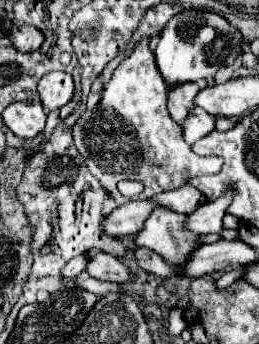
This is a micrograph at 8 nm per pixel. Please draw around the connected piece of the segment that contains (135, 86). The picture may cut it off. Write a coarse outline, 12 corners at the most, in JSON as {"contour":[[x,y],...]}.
{"contour":[[141,39],[73,141],[117,205],[117,181],[157,195],[215,175],[165,109]]}

